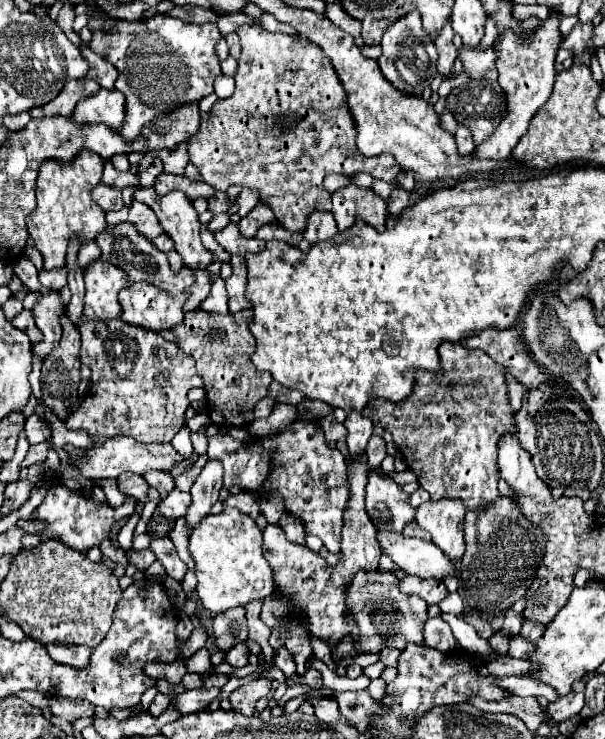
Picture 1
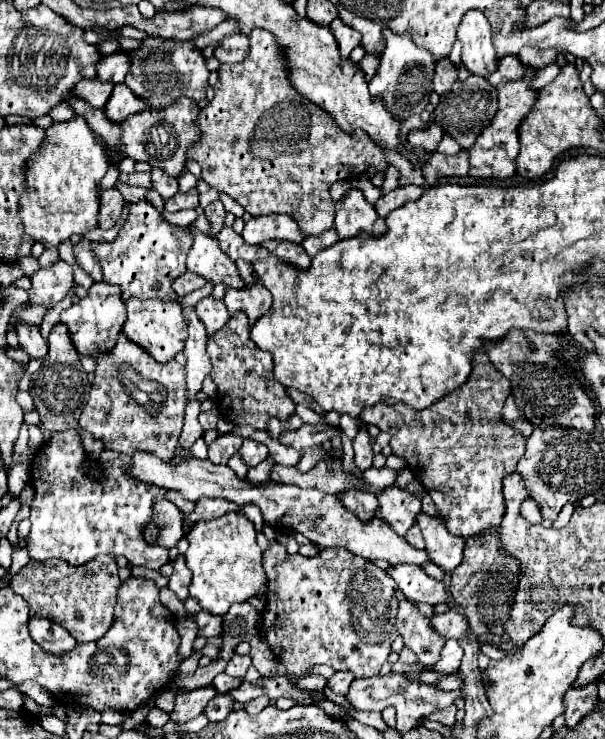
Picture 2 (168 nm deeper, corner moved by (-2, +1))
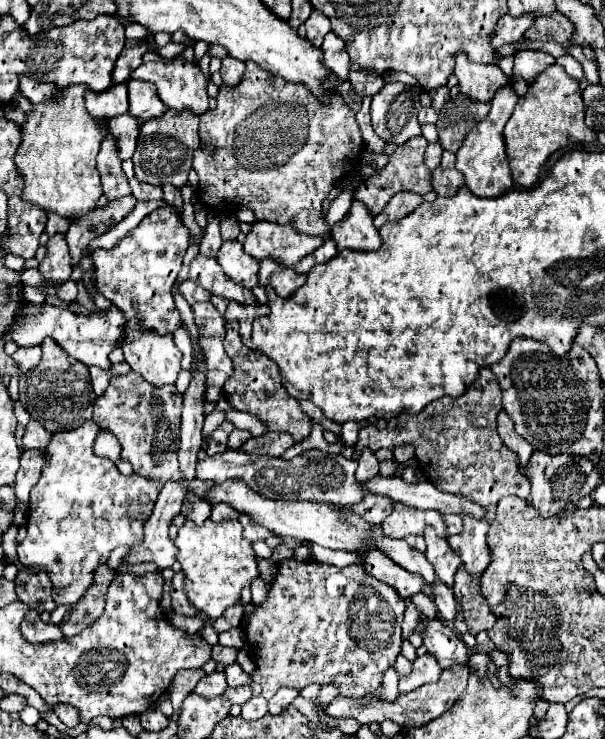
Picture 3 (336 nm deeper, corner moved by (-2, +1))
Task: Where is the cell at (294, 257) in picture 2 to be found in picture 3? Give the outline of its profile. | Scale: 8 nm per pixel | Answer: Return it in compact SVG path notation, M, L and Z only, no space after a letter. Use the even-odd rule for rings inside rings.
M266 258L260 262L258 270L258 284L260 286L272 286L280 298L290 298L302 284L306 282L306 276L298 276L292 268L282 268L278 262Z

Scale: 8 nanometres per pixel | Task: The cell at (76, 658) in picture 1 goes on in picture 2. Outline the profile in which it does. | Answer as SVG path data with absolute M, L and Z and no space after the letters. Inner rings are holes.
M30 618L30 636L50 654L66 654L78 644L62 626L46 618Z

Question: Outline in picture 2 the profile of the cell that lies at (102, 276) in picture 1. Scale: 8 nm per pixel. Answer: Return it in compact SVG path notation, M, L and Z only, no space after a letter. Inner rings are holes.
M106 282L92 284L88 296L78 304L70 306L60 314L60 322L68 326L72 334L72 342L80 354L94 354L98 350L110 350L116 344L118 332L126 322L126 304L120 298L120 286L110 286Z

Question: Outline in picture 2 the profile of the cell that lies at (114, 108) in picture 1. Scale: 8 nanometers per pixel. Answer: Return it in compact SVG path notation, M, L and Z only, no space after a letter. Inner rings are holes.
M116 84L112 90L112 98L108 98L104 106L104 114L106 118L110 118L110 122L122 122L124 118L138 114L140 110L146 110L146 108L148 108L146 102L134 96L126 84Z

